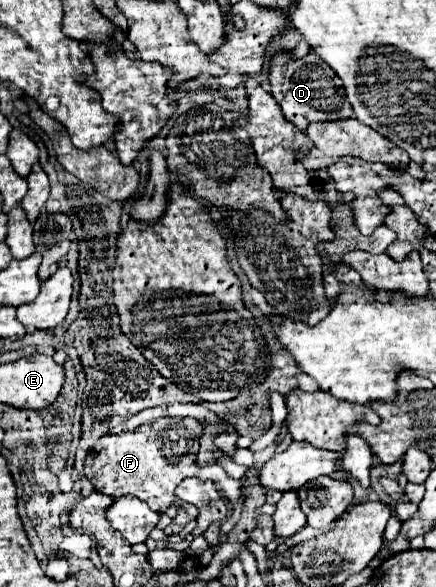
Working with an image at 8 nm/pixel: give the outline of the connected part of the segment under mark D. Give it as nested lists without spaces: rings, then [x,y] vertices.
[[[280,51],[272,55],[268,77],[272,97],[276,97],[276,101],[280,103],[284,117],[298,129],[306,129],[306,125],[312,121],[334,121],[352,117],[352,107],[346,99],[342,81],[318,55],[294,59],[292,51]]]

